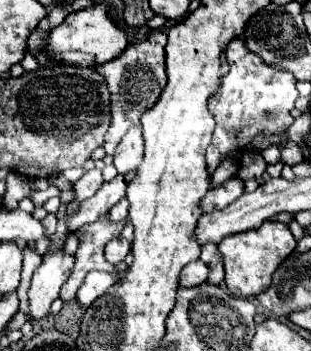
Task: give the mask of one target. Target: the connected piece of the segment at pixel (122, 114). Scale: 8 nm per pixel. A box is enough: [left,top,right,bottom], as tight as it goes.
[99,30,167,156]

